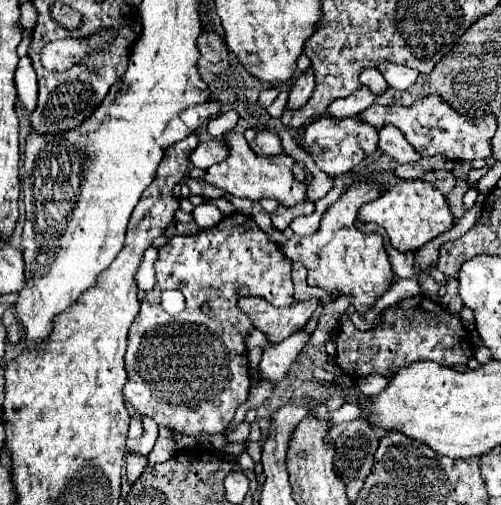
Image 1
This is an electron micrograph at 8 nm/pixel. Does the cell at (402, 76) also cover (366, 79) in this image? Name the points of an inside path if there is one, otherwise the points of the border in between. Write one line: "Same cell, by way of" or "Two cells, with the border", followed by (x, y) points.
Two cells, with the border (377, 68), (382, 73), (382, 76), (385, 78), (388, 88)

